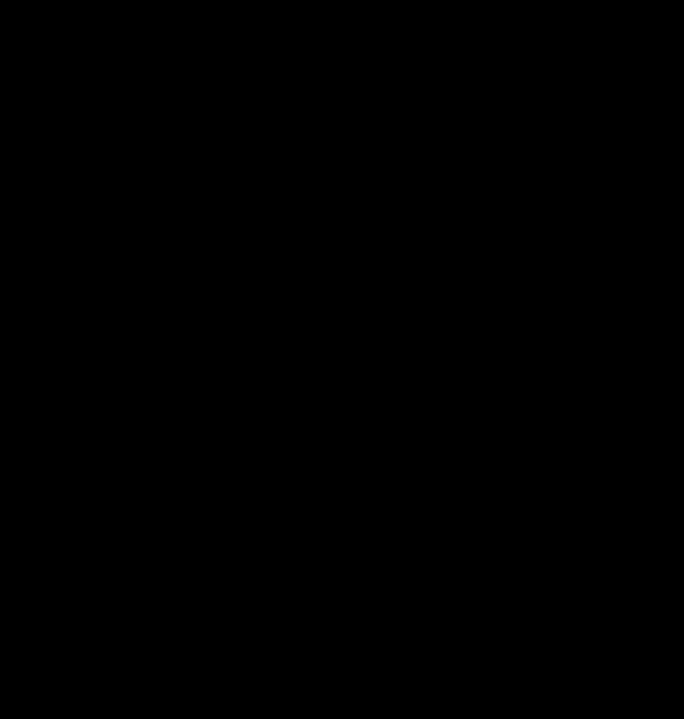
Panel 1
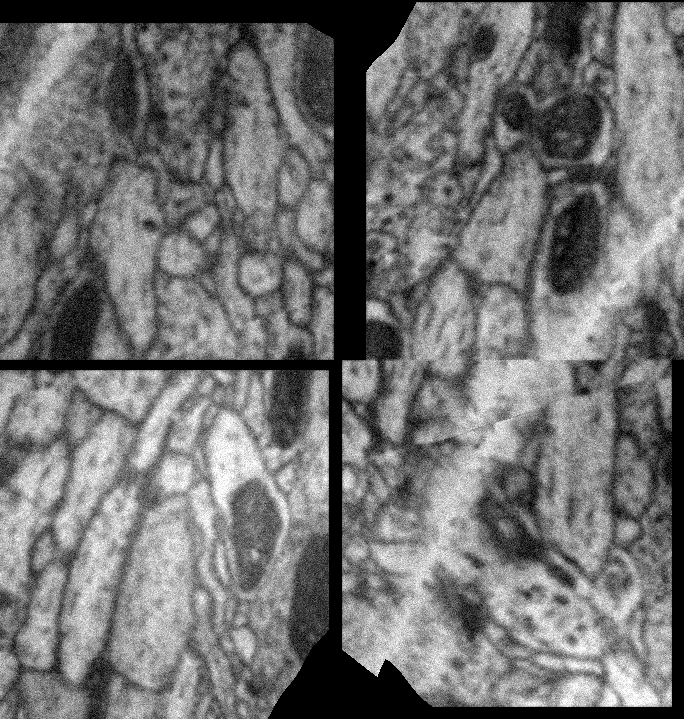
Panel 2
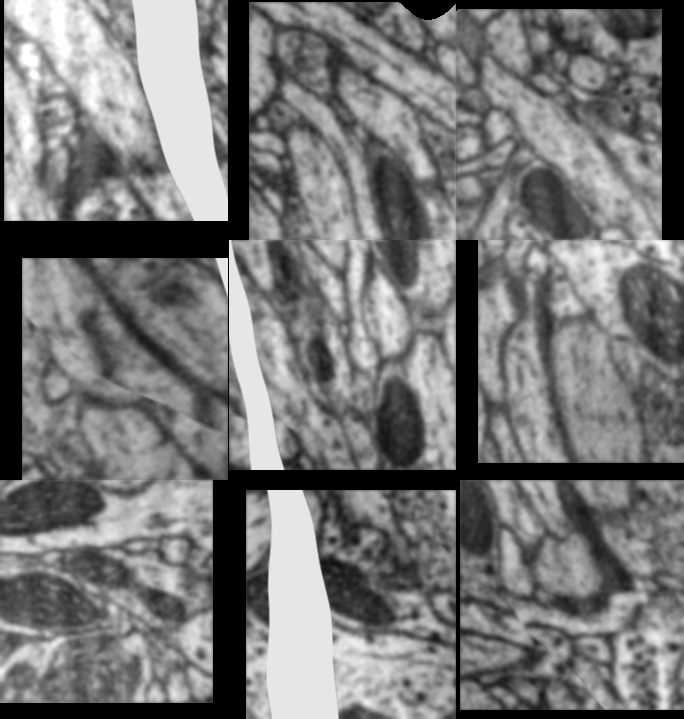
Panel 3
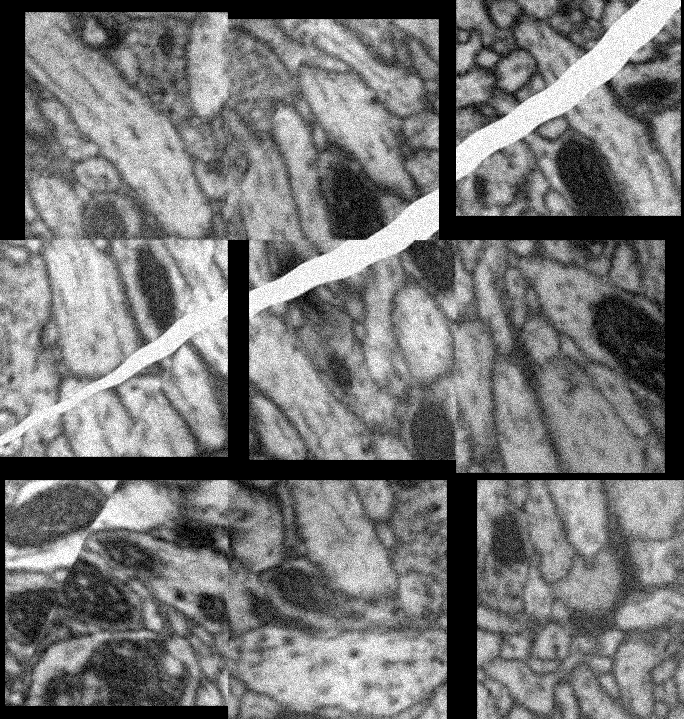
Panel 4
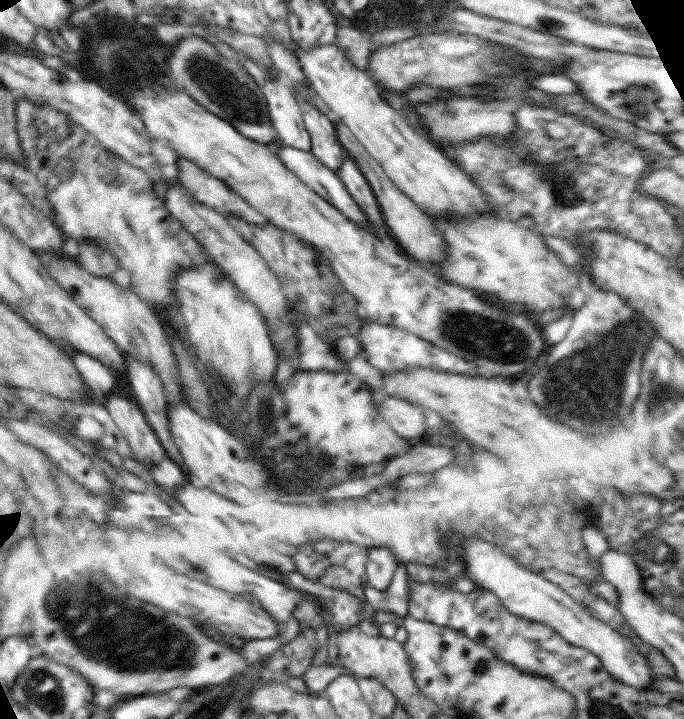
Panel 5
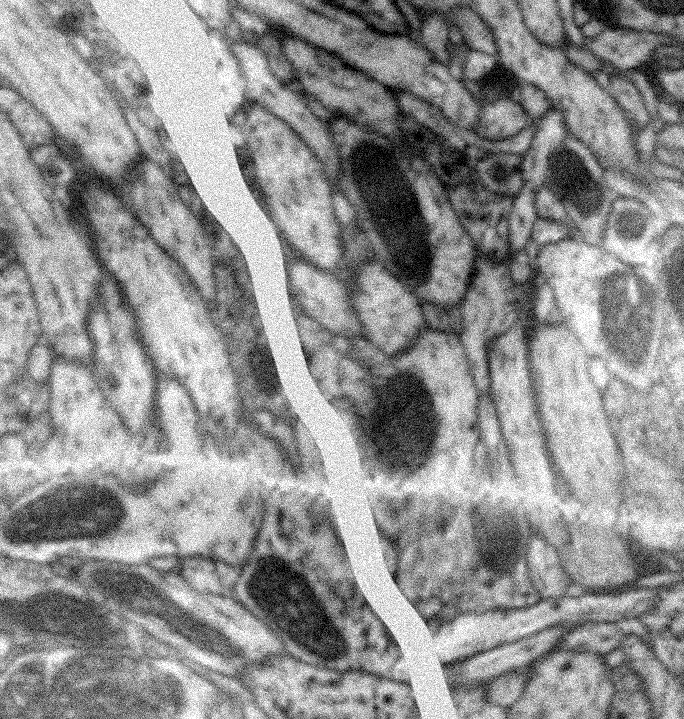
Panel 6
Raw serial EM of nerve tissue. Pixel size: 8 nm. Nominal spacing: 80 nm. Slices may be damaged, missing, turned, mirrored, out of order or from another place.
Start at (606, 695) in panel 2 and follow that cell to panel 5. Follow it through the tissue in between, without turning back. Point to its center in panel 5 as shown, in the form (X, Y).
(11, 23)

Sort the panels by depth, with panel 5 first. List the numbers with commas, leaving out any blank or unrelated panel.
5, 2, 4, 3, 6

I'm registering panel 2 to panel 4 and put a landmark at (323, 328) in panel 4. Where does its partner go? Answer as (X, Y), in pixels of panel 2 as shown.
(649, 332)

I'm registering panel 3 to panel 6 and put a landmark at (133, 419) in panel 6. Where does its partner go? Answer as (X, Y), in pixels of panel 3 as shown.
(199, 439)

